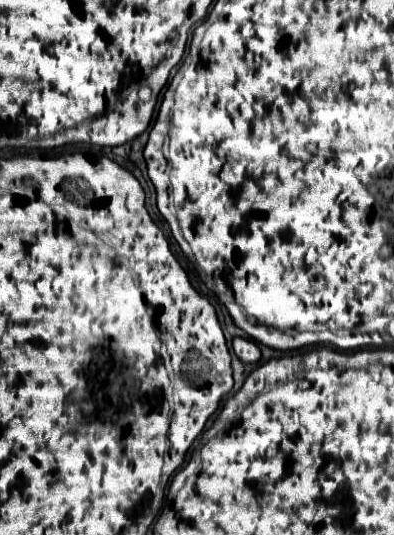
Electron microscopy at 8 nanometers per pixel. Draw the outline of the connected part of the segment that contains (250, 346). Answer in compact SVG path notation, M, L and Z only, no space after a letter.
M234 337L232 339L232 349L236 353L236 357L242 363L256 363L260 359L260 349L254 341L244 339L244 337Z

